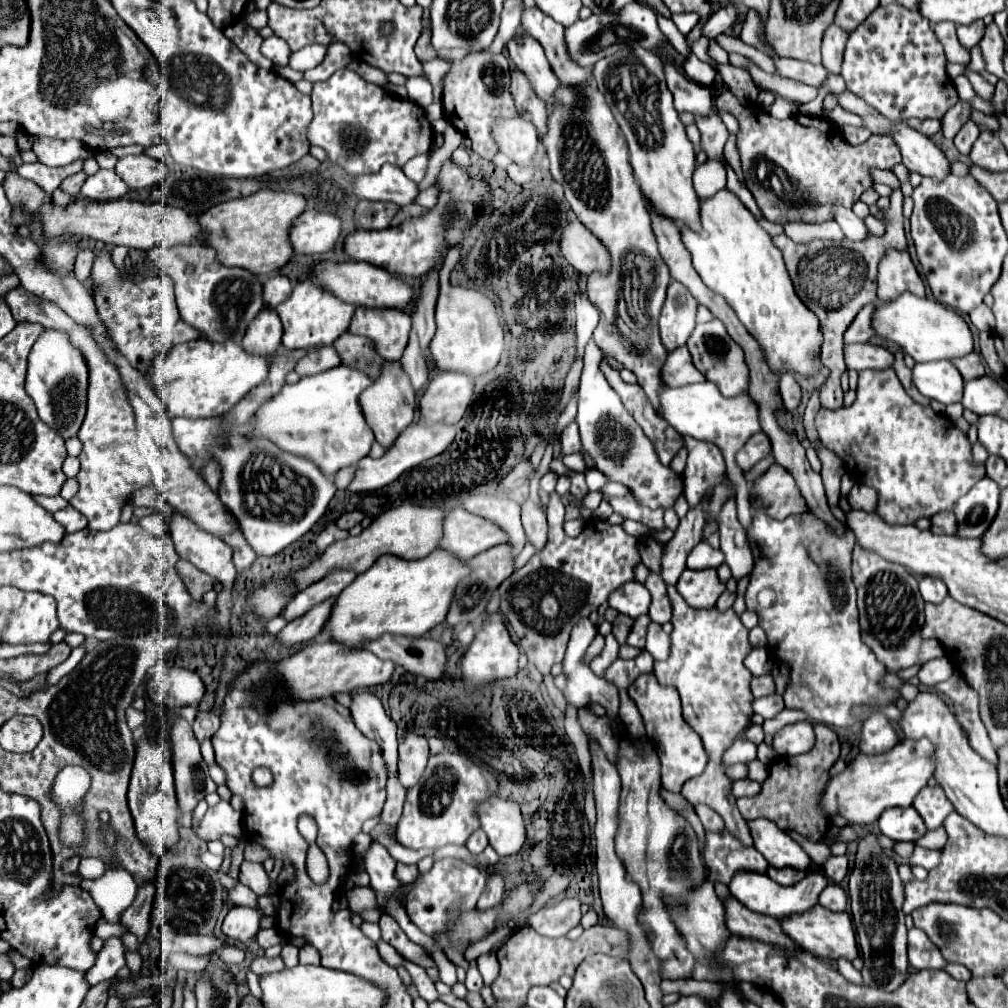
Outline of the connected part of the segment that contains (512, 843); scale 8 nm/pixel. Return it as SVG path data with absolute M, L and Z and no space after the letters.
M491 797L479 807L481 829L489 837L489 845L501 855L515 855L525 845L525 825L519 805L515 801L505 801Z

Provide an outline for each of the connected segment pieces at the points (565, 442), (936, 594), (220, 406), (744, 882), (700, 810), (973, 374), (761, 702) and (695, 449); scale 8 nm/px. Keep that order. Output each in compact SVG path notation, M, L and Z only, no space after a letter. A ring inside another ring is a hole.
M571 421L571 423L559 433L559 443L561 443L561 457L571 455L571 453L581 453L583 459L585 459L585 465L587 465L587 467L595 467L595 465L591 463L591 459L587 459L587 453L585 453L583 447L581 447L579 429L577 429L577 423L575 423L575 421Z
M923 577L919 583L919 591L925 601L935 603L935 605L941 603L949 595L947 587L943 583L937 583L937 579L933 579L933 577Z
M195 339L173 345L167 355L157 355L151 367L151 381L155 393L165 401L171 419L221 417L267 377L269 363L271 359L249 355L233 341L211 343L207 339Z
M741 871L729 883L729 891L747 909L755 909L755 913L763 913L763 915L769 915L769 917L775 917L775 919L785 919L787 915L801 913L801 911L807 911L807 909L815 907L823 887L827 887L827 885L829 885L829 879L823 873L819 873L819 871L807 873L797 885L791 885L791 887L783 887L783 885L775 883L773 879L767 879L765 873Z
M697 805L695 811L697 811L697 815L699 815L699 819L701 819L701 823L703 823L705 829L709 829L709 831L721 831L725 827L725 823L719 817L719 813L715 813L713 809L709 809L707 805Z
M969 353L961 359L953 359L951 363L959 369L959 373L963 375L965 381L971 381L971 379L977 379L977 377L985 375L985 367L983 367L981 357L977 353Z
M773 693L773 695L769 695L769 697L761 697L761 699L755 699L755 701L753 701L753 709L755 709L755 713L763 715L765 719L773 719L773 717L783 709L783 707L785 707L783 697L781 697L781 695L777 695L777 693Z
M681 435L681 439L683 447L689 451L687 467L683 471L685 497L689 501L689 507L695 507L701 503L709 487L725 479L725 459L713 443L691 439L687 435Z

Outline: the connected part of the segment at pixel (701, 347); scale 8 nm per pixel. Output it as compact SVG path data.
M713 319L709 323L697 325L687 341L689 353L693 357L693 365L713 383L717 383L719 391L725 397L733 397L739 395L743 391L747 391L749 387L749 369L745 365L743 359L743 349L727 335L727 329L723 327L723 323L719 319Z

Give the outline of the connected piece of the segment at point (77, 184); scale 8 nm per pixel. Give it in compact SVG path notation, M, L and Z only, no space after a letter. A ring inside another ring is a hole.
M79 171L79 173L71 175L71 177L67 177L67 179L61 183L61 187L63 187L69 195L77 197L77 195L79 195L79 191L81 191L81 185L85 183L85 179L87 179L87 175L85 175L83 171Z

